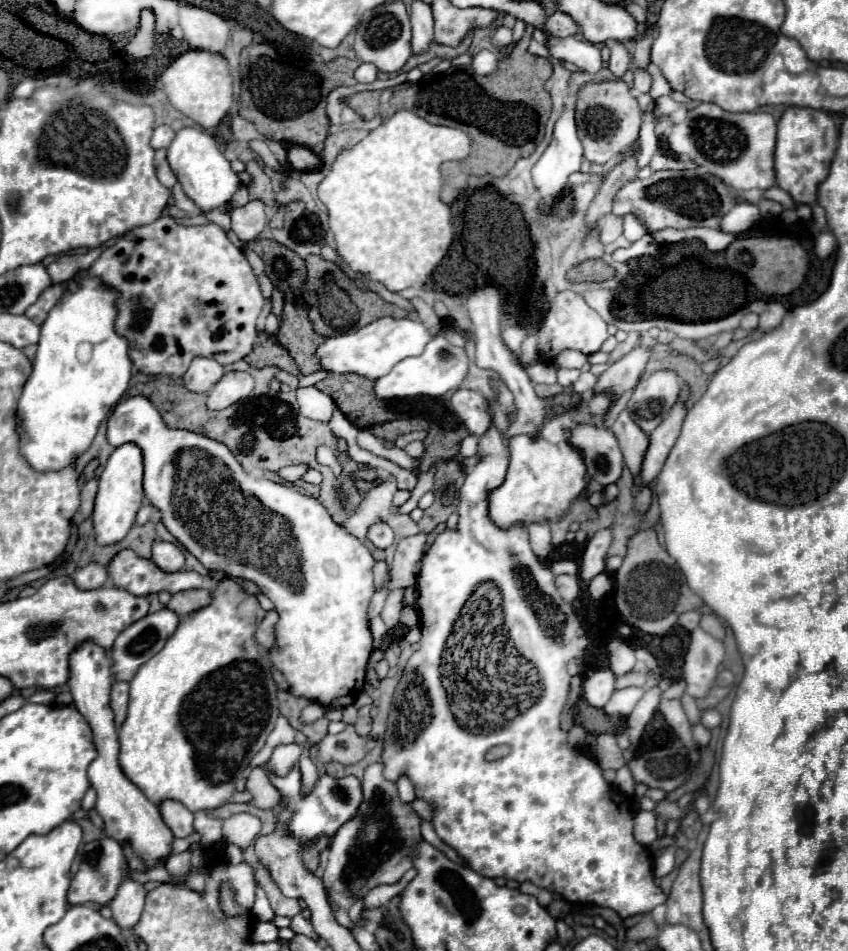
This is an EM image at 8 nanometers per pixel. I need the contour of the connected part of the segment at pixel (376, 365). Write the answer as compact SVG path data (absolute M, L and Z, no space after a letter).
M379 318L355 332L347 332L335 338L327 338L325 344L317 348L321 364L331 372L353 372L371 380L377 380L401 362L403 358L417 356L425 348L425 344L433 338L433 334L419 322L411 318Z

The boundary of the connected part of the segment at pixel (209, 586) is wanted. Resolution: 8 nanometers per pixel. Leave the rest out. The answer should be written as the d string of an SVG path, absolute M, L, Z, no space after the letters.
M125 548L121 550L119 554L115 554L111 558L111 562L107 564L107 570L109 570L109 580L113 586L117 588L123 588L123 590L129 590L133 596L149 596L149 594L159 594L159 592L181 592L181 590L189 590L189 588L205 588L205 590L213 590L215 588L215 582L209 582L205 580L201 574L197 572L175 572L175 574L169 574L169 572L163 572L159 566L155 566L151 560L147 558L141 558L137 556L133 550Z

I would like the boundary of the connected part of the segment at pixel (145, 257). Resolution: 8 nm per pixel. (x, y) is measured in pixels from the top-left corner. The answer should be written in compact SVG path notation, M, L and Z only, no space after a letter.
M171 216L157 218L147 226L127 232L119 242L107 248L89 268L91 274L121 292L117 298L117 334L129 340L129 356L143 374L165 374L179 378L197 356L215 358L221 364L233 364L253 350L257 338L255 322L263 310L263 296L257 278L243 252L215 224L179 226Z

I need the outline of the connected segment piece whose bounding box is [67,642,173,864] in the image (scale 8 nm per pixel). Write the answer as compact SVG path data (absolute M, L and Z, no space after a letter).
M81 642L69 654L69 688L75 708L85 716L93 730L99 756L89 764L87 776L91 786L97 790L97 814L105 820L105 834L117 842L129 842L133 850L149 864L157 864L161 856L171 854L173 834L161 820L161 814L153 802L123 774L119 766L119 738L113 722L113 710L109 706L109 692L113 684L111 658L103 646L95 642Z

